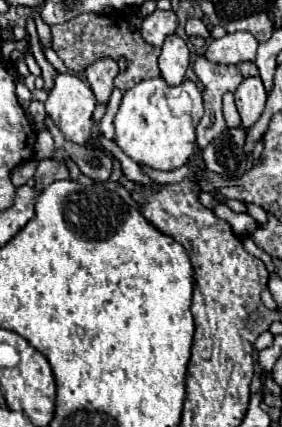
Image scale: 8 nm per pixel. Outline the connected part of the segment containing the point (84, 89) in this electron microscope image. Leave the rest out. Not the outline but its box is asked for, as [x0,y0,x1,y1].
[44,72,96,146]

